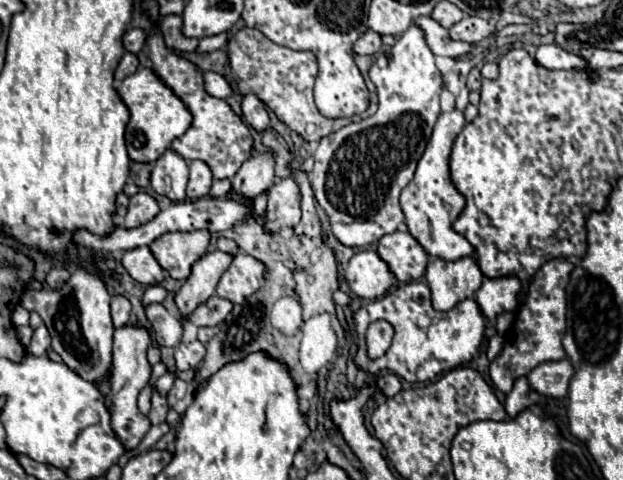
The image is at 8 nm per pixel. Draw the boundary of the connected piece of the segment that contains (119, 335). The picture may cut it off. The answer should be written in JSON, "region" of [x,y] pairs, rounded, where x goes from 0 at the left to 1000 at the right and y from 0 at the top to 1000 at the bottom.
{"region":[[[202,675],[202,679],[183,688],[180,821],[170,829],[170,846],[180,863],[180,892],[183,892],[186,908],[199,921],[199,933],[205,933],[205,938],[215,938],[241,892],[238,867],[225,863],[225,854],[218,846],[218,829],[222,829],[225,813],[238,800],[241,779],[244,779],[244,763],[238,758],[238,746],[234,746],[238,721],[241,721],[241,692],[225,675]]]}

